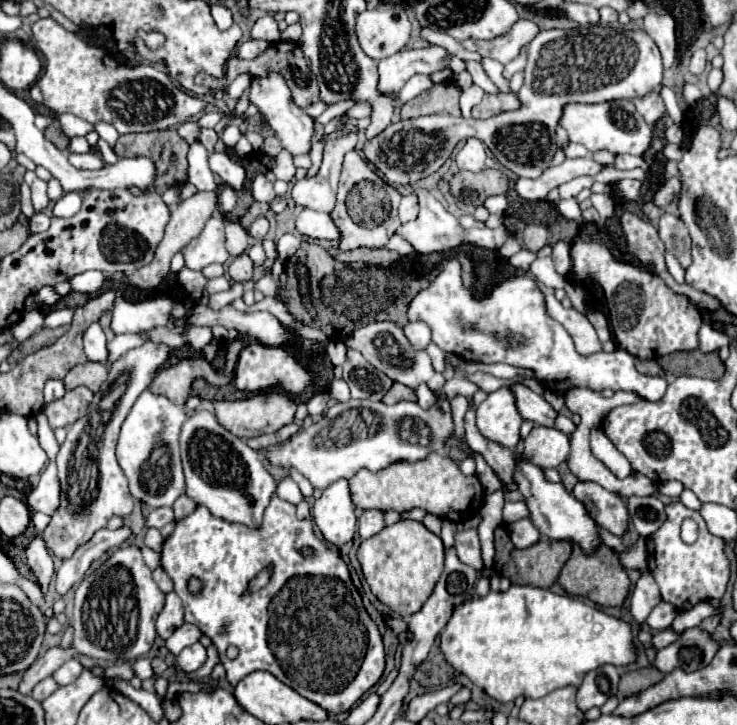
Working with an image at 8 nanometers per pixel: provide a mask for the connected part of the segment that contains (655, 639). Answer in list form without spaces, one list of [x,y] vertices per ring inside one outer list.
[[[668,628],[668,630],[662,630],[662,632],[658,632],[658,634],[652,636],[652,648],[654,648],[654,650],[660,650],[660,648],[672,644],[676,638],[678,638],[678,634],[672,632],[670,628]]]

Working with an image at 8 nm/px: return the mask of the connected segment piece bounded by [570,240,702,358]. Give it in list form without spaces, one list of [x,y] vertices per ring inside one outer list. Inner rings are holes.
[[[574,240],[570,256],[580,280],[598,282],[604,288],[612,334],[620,348],[628,350],[636,358],[660,358],[670,352],[690,352],[698,348],[698,330],[702,324],[698,306],[686,296],[672,292],[660,276],[654,276],[650,270],[634,264],[616,262],[604,244],[592,240]]]

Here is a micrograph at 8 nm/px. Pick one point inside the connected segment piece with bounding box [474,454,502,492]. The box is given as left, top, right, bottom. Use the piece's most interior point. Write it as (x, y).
(485, 474)

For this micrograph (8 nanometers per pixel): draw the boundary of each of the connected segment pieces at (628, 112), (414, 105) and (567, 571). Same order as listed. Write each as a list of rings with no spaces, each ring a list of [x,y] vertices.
[[[614,100],[602,104],[568,104],[564,108],[560,126],[568,132],[570,142],[584,144],[590,152],[608,150],[614,156],[642,156],[652,144],[652,126],[648,126],[646,120],[636,112],[632,100]]]
[[[442,82],[442,84],[436,84],[434,90],[424,92],[420,96],[416,96],[414,100],[402,104],[400,116],[402,116],[402,120],[426,116],[426,114],[460,116],[458,98],[460,98],[460,88],[456,88],[454,82]]]
[[[576,544],[572,550],[572,556],[568,558],[566,566],[562,568],[560,576],[558,576],[558,584],[572,596],[584,596],[590,598],[592,602],[600,604],[600,606],[622,606],[624,598],[628,596],[630,590],[630,580],[628,574],[624,572],[624,568],[620,566],[620,560],[616,556],[614,550],[610,550],[608,546],[602,546],[600,550],[596,550],[592,556],[586,556]]]

